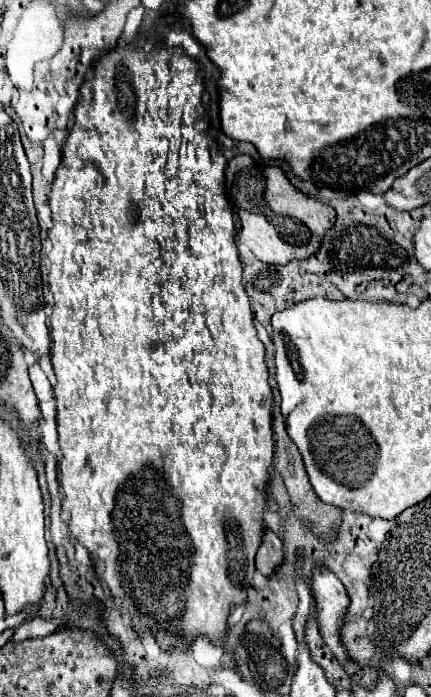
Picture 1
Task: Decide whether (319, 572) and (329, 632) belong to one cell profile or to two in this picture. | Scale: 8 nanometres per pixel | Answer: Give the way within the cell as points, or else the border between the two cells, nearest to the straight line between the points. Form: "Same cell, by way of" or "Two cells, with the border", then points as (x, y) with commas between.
Same cell, by way of (334, 601)

